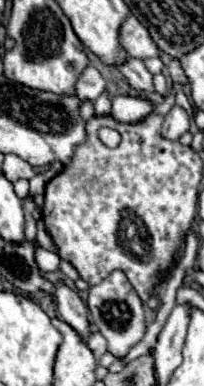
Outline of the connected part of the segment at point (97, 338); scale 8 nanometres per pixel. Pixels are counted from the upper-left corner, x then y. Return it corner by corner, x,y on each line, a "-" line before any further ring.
92,333
92,335
88,337
88,347
90,347
90,351
94,353
94,357
100,359
100,357
106,353
106,339
104,339
100,333

